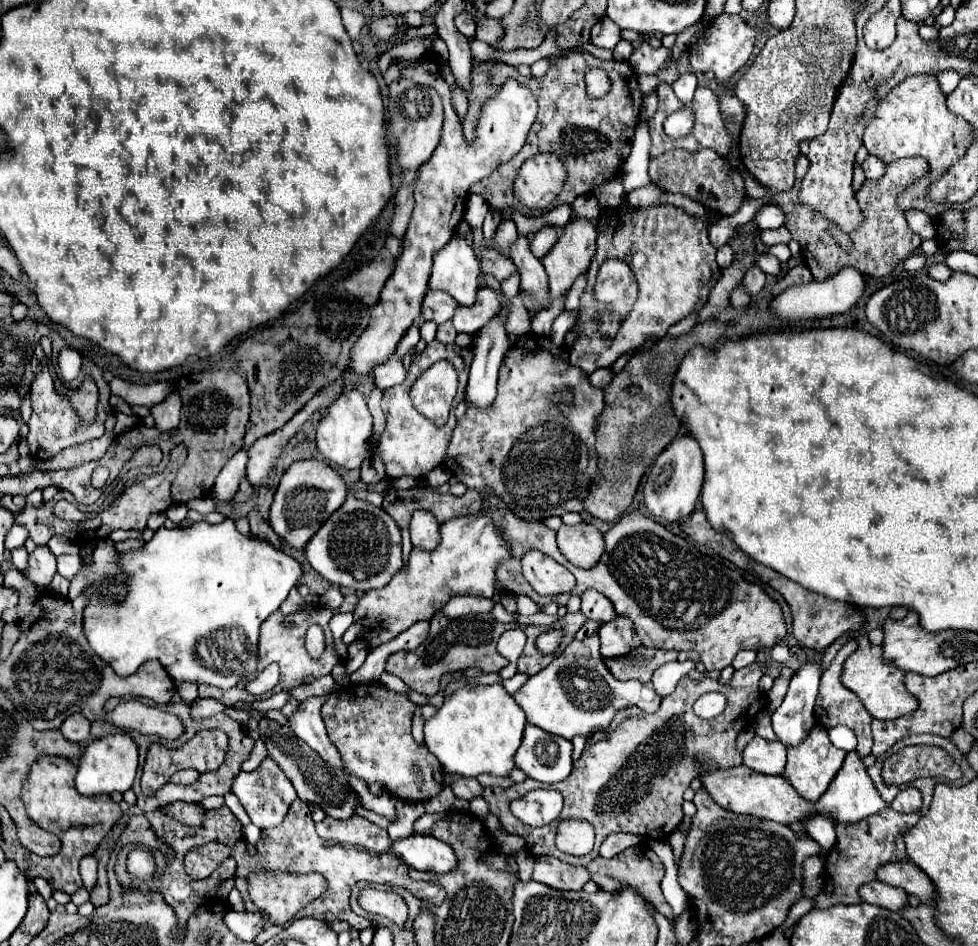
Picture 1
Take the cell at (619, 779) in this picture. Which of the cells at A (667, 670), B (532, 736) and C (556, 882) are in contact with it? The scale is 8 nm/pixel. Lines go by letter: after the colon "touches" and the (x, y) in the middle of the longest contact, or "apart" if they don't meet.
A: touches (675, 687)
B: touches (552, 783)
C: touches (548, 855)

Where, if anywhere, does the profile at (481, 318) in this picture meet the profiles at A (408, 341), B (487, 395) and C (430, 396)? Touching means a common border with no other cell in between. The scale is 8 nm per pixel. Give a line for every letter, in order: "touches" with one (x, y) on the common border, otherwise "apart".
A: apart
B: touches (486, 324)
C: apart

